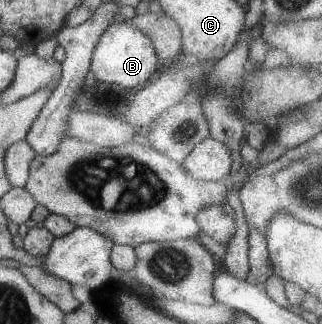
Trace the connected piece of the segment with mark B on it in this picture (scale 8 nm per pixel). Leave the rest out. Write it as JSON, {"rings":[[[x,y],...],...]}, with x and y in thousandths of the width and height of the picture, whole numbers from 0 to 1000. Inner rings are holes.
{"rings":[[[379,52],[379,71],[345,71],[345,80],[304,117],[283,185],[276,219],[292,231],[298,256],[391,269],[391,281],[447,269],[478,244],[500,213],[484,213],[494,194],[481,151],[444,99],[413,90]]]}

